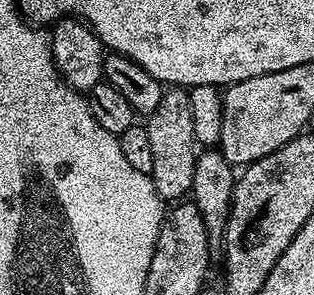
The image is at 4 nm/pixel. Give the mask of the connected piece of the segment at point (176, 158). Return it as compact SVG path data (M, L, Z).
M172 87L162 94L160 106L147 116L145 127L151 141L153 186L165 202L172 203L185 198L195 174L198 145L192 135L192 113L188 104L189 94L180 87Z

